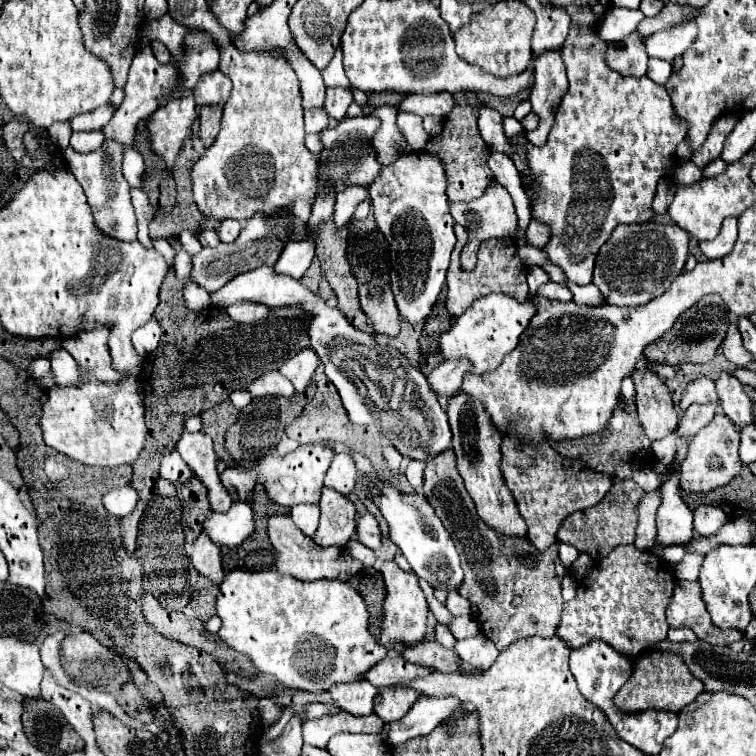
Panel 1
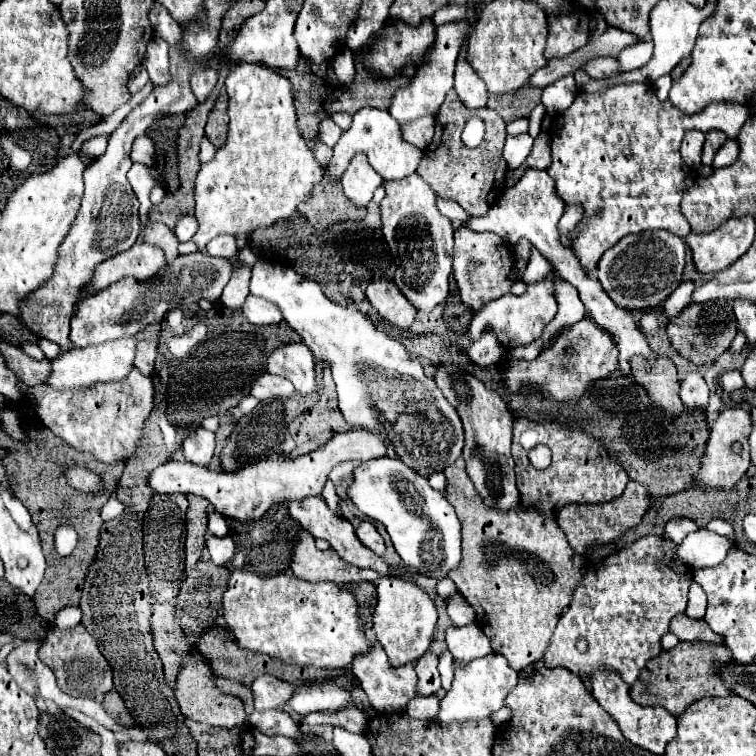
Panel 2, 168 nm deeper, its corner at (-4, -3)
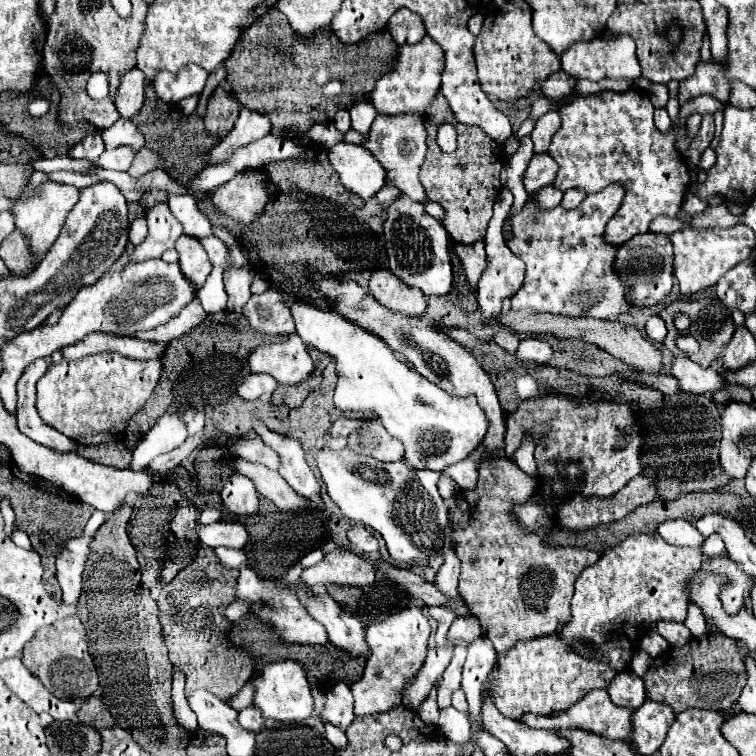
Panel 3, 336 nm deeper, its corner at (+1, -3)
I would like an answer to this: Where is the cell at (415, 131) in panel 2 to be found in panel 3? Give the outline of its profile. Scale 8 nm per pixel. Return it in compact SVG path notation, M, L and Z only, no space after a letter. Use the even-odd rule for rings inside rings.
M378 113L370 127L370 135L364 137L356 131L348 131L344 135L344 142L354 143L366 147L376 161L386 169L386 179L392 181L404 195L408 195L412 201L426 201L426 193L418 181L418 171L424 161L426 153L426 129L424 129L424 117L418 113L400 113L400 115L386 115Z

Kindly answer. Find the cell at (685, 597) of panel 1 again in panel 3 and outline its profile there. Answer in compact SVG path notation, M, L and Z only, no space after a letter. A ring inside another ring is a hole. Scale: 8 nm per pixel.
M656 621L654 625L650 625L650 629L658 631L666 641L670 641L672 647L684 647L692 637L688 627L676 621Z

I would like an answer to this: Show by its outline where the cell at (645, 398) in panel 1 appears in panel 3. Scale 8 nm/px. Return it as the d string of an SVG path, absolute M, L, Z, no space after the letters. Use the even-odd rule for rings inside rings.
M508 311L500 313L498 323L508 327L514 333L528 333L528 335L554 335L558 339L578 339L584 343L594 343L596 347L608 351L610 355L618 357L620 361L632 365L638 371L658 373L662 367L662 353L656 349L654 343L650 343L636 327L618 323L618 321L604 321L604 319L590 319L590 317L562 317L552 313L534 313L534 311Z

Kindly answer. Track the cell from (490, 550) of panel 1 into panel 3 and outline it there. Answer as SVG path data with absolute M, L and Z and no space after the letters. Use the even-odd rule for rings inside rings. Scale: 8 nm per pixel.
M494 457L480 465L480 477L476 489L456 497L452 505L454 545L462 561L458 591L466 601L466 605L480 619L482 631L494 643L494 649L498 653L502 649L508 649L510 645L516 645L518 641L544 637L548 633L552 635L556 629L564 627L566 621L570 621L570 599L574 595L576 579L586 567L594 565L602 557L598 551L590 549L580 549L580 547L558 549L546 545L544 537L548 535L548 529L542 529L542 533L526 533L526 529L518 527L516 525L518 521L510 517L510 509L514 505L530 501L534 493L538 493L538 483L534 477L522 473L518 465L512 463L508 457Z

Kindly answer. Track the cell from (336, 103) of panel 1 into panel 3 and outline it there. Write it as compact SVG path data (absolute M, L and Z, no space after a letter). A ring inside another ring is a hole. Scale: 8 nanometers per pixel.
M340 109L336 115L334 115L334 125L340 133L346 133L350 129L350 115L346 109Z

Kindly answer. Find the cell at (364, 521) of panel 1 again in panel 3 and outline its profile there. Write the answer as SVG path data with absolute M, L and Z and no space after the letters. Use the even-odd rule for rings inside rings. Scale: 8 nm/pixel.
M352 525L348 529L348 541L350 541L350 549L354 553L366 555L366 553L376 553L378 551L376 537L362 525Z

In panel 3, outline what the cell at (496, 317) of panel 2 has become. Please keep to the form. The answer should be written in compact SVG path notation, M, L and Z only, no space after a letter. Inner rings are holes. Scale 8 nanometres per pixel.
M608 185L600 193L586 195L586 199L576 209L540 209L534 201L526 201L524 207L512 215L512 237L506 237L506 245L516 257L526 263L526 281L510 300L513 310L531 309L566 317L596 317L610 321L628 313L628 309L632 307L628 299L628 285L620 281L614 269L618 247L604 241L606 225L620 209L624 193L626 189L622 185Z

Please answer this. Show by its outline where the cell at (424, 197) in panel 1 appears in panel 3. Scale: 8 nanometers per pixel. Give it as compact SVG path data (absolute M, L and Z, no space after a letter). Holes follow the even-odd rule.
M402 195L388 207L388 219L384 223L386 251L390 259L390 271L408 285L414 285L426 293L426 297L448 295L452 289L452 263L450 263L450 237L442 223L430 217L422 203L410 201Z

